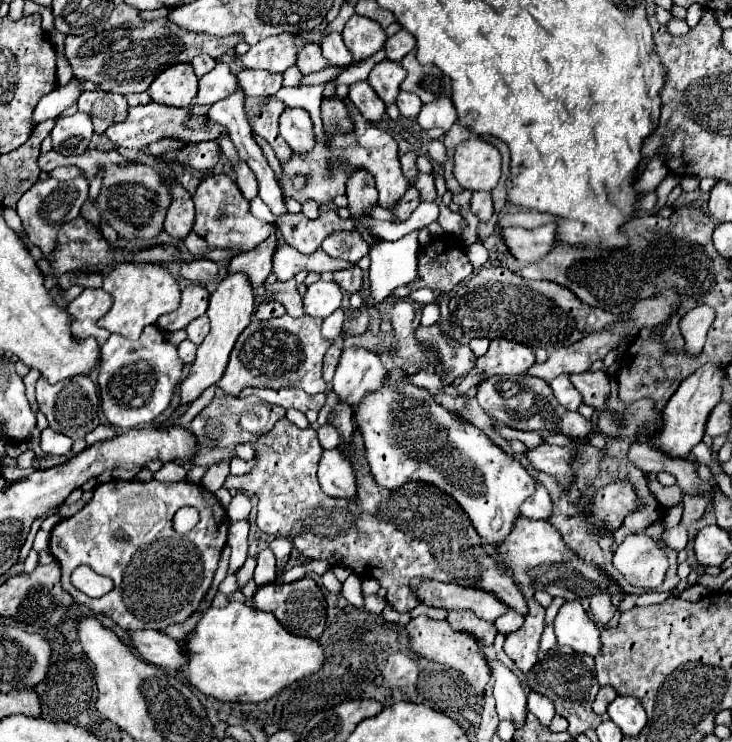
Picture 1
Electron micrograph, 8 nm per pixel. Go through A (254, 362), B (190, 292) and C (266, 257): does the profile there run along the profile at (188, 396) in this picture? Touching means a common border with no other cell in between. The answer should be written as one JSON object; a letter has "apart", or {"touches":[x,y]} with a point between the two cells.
{"A":{"touches":[232,350]},"B":{"touches":[207,304]},"C":{"touches":[247,276]}}

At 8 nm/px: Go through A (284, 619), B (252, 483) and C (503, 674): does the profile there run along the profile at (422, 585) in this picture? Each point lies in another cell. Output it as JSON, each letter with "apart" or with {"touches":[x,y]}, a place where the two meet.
{"A":"apart","B":{"touches":[454,583]},"C":"apart"}

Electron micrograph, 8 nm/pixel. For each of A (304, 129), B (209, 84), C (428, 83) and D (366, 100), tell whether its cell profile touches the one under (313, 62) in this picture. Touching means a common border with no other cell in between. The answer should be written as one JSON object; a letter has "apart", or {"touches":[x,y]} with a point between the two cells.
{"A":"apart","B":"apart","C":"apart","D":"apart"}

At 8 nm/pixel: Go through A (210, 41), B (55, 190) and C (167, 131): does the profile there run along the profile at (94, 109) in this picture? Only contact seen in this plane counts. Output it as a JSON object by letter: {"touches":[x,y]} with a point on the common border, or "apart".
{"A":{"touches":[113,92]},"B":"apart","C":{"touches":[121,121]}}

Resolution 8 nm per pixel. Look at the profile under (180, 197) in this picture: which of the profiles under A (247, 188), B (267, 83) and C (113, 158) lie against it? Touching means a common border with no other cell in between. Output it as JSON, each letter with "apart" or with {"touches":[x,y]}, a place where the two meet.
{"A":"apart","B":"apart","C":{"touches":[169,204]}}

